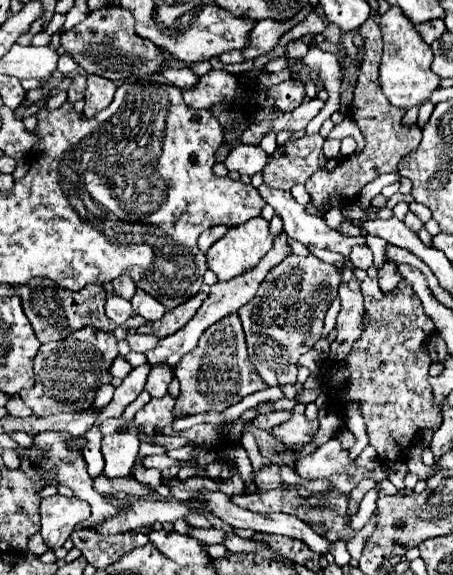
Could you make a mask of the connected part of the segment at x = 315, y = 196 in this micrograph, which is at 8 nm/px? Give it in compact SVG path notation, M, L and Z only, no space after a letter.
M370 17L364 25L360 25L360 29L353 32L346 32L341 35L341 41L345 49L357 49L353 43L353 38L360 35L364 39L364 47L366 47L366 55L364 55L364 63L360 65L360 75L356 81L356 89L354 89L354 101L350 105L350 117L356 121L356 125L360 127L364 139L366 139L366 147L360 153L352 153L344 159L340 159L340 163L328 171L328 169L320 169L316 171L308 183L306 183L306 191L310 193L310 203L306 205L306 211L318 217L324 217L326 211L322 211L322 207L330 207L332 199L330 193L332 191L340 191L340 199L344 205L352 203L360 189L374 181L378 175L382 173L394 173L398 169L398 163L404 155L412 153L414 149L418 149L420 139L422 139L422 127L418 123L414 125L404 125L404 109L394 107L384 93L380 93L380 85L378 85L378 67L380 67L380 57L382 57L382 33L378 23L374 21L374 17Z

